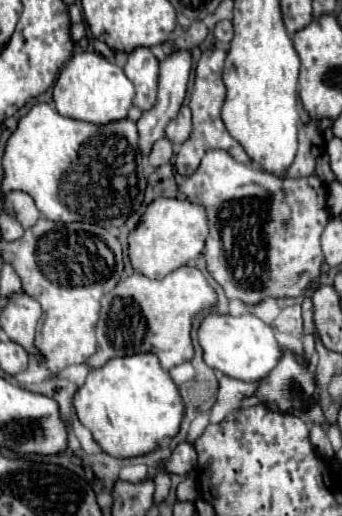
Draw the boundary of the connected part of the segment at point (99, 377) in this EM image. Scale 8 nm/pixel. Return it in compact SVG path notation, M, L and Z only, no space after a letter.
M155 353L119 357L119 359L107 361L99 369L91 369L85 385L79 387L79 391L75 393L73 405L79 421L93 433L101 449L113 457L139 457L139 455L151 453L163 439L171 439L179 433L179 425L185 415L181 393L173 383L169 371L165 371L159 365L159 359Z

